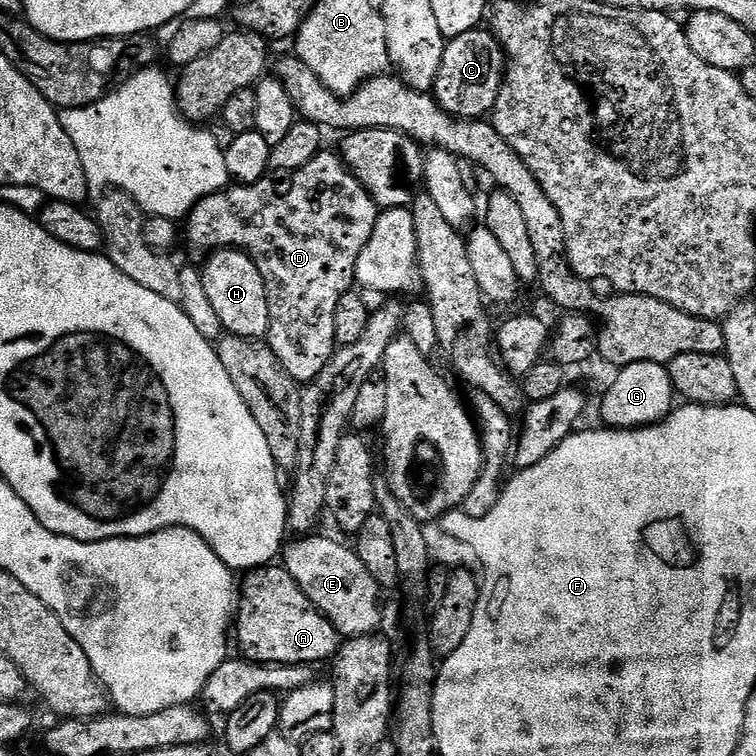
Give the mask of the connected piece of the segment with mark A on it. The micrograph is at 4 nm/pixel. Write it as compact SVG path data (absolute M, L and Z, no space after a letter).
M252 570L238 588L238 603L234 609L234 644L240 647L239 655L243 659L251 660L253 664L271 664L273 666L287 666L299 664L301 666L317 666L325 660L331 661L335 657L342 637L334 626L324 619L322 613L314 607L287 571L268 572L272 570Z

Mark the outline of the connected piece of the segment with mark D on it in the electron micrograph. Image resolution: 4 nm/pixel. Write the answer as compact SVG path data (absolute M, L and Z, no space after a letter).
M328 150L320 151L314 158L310 158L310 162L306 162L306 166L302 166L302 170L291 173L289 180L292 181L289 182L288 189L285 192L279 192L274 185L268 184L267 179L260 180L257 184L229 186L223 192L215 192L197 202L189 210L182 224L182 236L183 239L184 236L188 239L190 251L211 254L221 250L235 250L246 253L256 263L258 274L262 274L262 282L266 286L266 298L270 306L270 326L268 327L266 345L280 364L281 371L300 386L307 386L312 383L312 380L317 379L337 351L336 339L334 338L334 310L338 310L338 302L342 302L345 294L353 291L356 284L358 254L362 254L362 246L366 246L366 242L370 242L370 234L374 234L374 226L378 215L378 209L372 200L372 195L360 185L358 178L354 178L354 174L344 165L343 159L335 151L332 152L328 152Z

